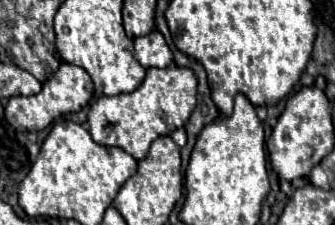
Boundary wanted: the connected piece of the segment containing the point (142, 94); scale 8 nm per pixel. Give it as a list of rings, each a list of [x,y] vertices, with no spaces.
[[[169,65],[165,69],[151,67],[143,83],[125,95],[99,97],[91,103],[87,113],[89,133],[95,143],[105,147],[121,147],[137,161],[149,153],[149,145],[175,129],[181,129],[189,119],[197,101],[197,77],[187,67]]]

